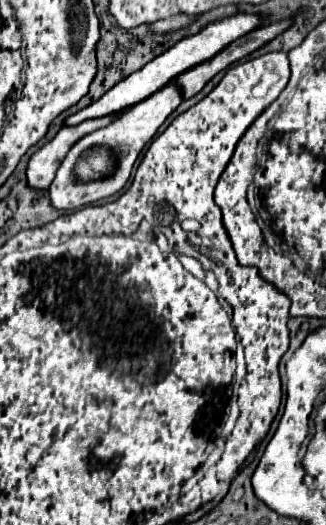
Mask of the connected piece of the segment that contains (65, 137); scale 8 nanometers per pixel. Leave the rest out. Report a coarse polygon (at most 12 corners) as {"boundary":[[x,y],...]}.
{"boundary":[[116,114],[62,126],[30,156],[28,186],[46,190],[68,148]]}

